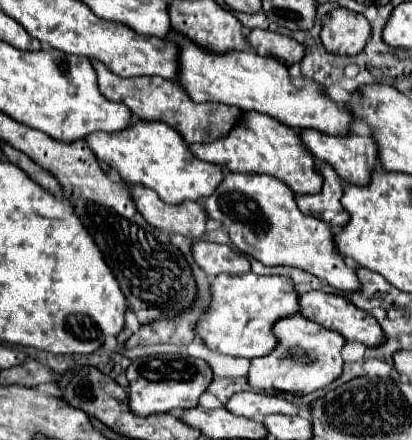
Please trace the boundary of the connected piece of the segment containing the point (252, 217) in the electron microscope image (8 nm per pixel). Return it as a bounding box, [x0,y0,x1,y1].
[203,171,359,291]

